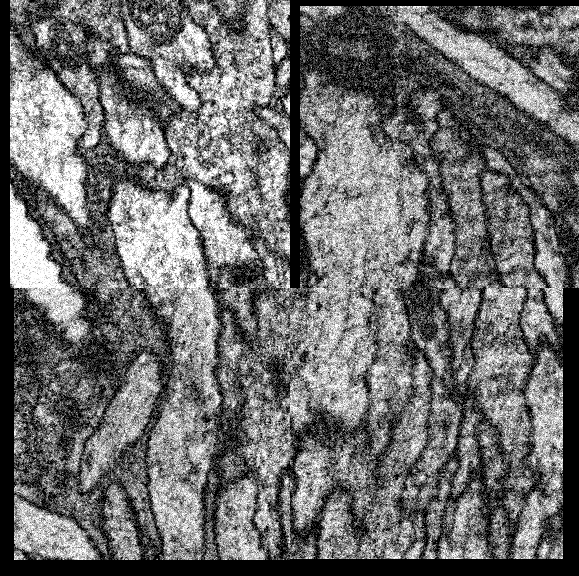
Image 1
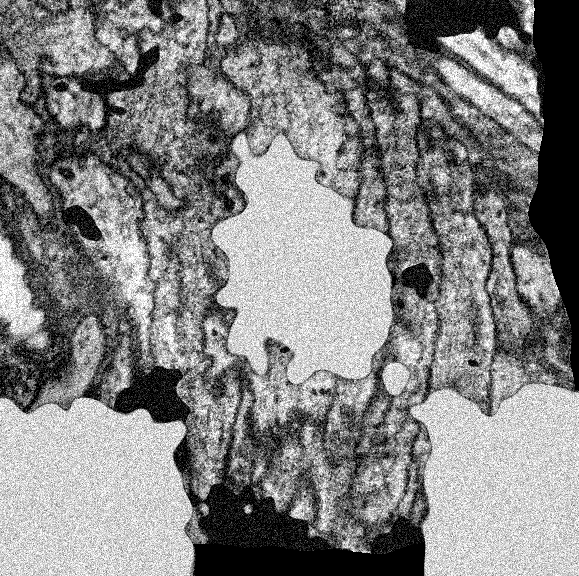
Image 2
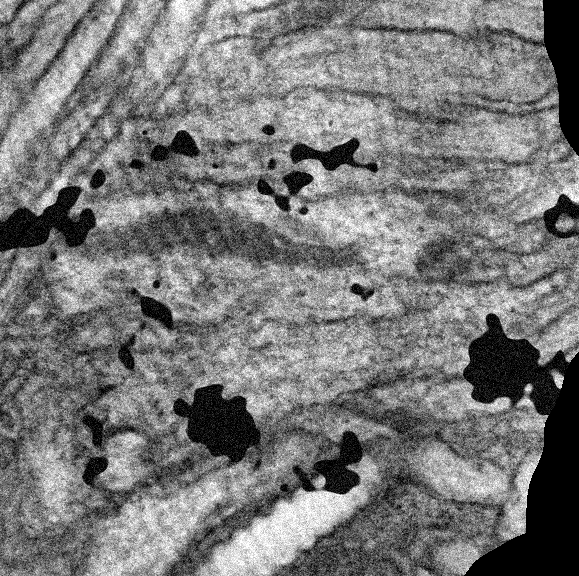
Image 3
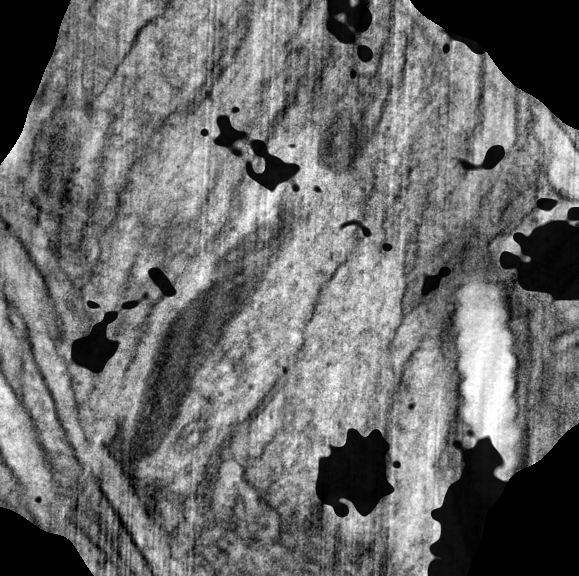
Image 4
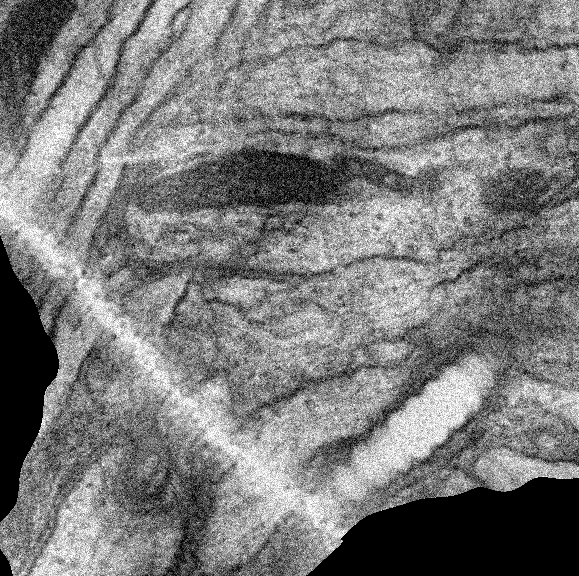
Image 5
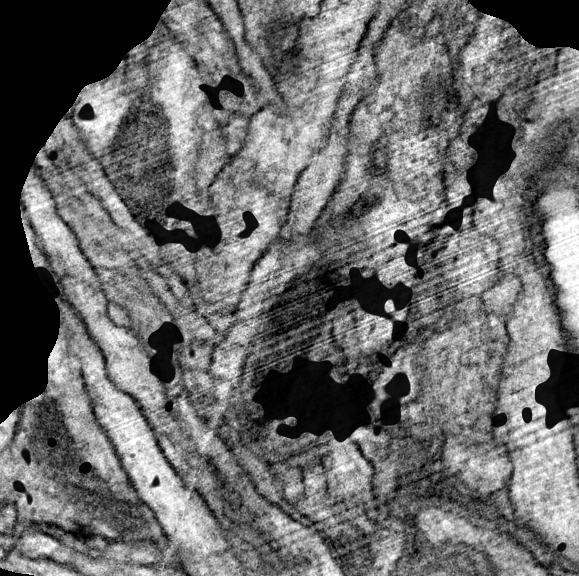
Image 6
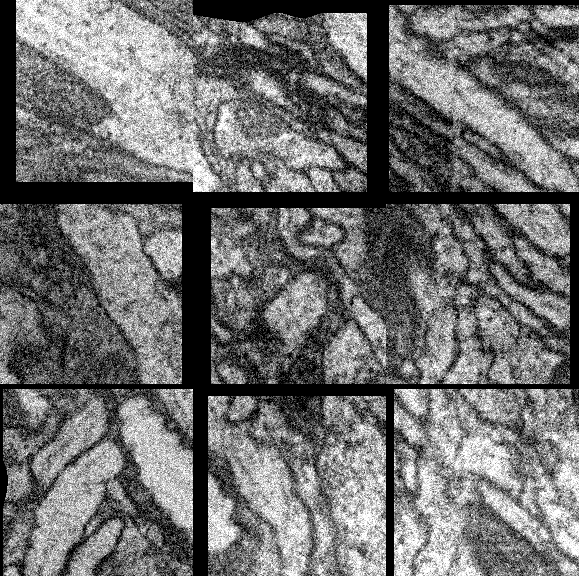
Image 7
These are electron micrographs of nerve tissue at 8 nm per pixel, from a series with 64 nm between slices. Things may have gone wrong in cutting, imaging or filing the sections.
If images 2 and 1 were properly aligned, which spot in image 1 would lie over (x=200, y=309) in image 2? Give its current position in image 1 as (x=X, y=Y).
(x=263, y=339)

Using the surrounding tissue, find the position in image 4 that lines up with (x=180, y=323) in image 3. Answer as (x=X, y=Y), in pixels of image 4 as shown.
(x=258, y=404)

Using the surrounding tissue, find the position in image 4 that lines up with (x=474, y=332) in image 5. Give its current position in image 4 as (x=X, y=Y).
(x=439, y=253)

